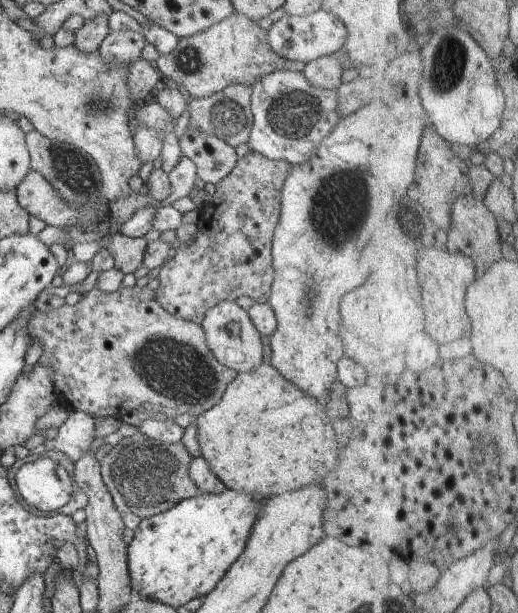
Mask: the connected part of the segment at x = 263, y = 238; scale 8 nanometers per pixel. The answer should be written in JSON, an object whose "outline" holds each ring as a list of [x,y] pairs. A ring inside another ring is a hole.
{"outline":[[[250,151],[238,159],[235,168],[216,184],[213,201],[204,204],[199,214],[197,237],[191,243],[177,243],[172,254],[156,270],[159,288],[155,292],[158,303],[175,318],[202,325],[207,311],[224,300],[250,296],[259,304],[268,304],[274,277],[272,267],[272,238],[280,221],[282,188],[293,165],[272,161],[258,152]]]}

